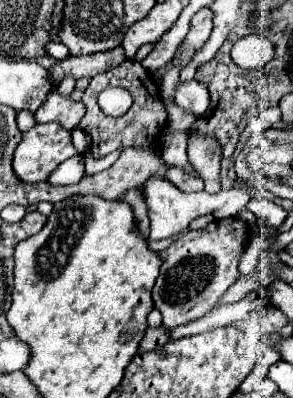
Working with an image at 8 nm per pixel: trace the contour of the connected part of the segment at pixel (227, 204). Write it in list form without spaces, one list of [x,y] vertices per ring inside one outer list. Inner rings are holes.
[[[151,176],[145,180],[145,184],[141,186],[143,190],[143,198],[147,204],[147,214],[151,220],[151,240],[161,240],[161,238],[169,238],[177,232],[181,232],[183,228],[187,228],[195,218],[211,214],[215,218],[229,218],[229,216],[237,216],[239,210],[243,210],[247,206],[247,202],[251,200],[251,196],[247,194],[247,190],[221,190],[217,194],[209,194],[205,190],[201,192],[183,192],[179,188],[175,188],[167,178],[159,178],[159,176]]]

